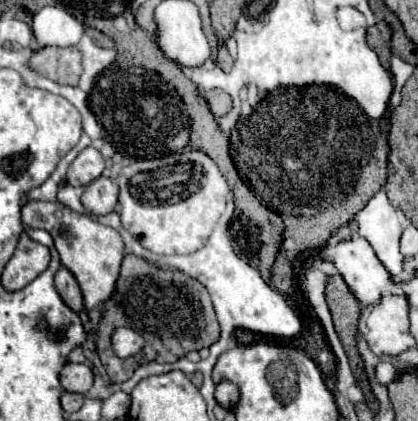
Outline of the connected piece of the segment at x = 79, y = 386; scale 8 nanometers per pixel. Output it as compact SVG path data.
M68 362L60 372L60 384L66 392L86 394L94 384L94 374L88 364L72 364Z

